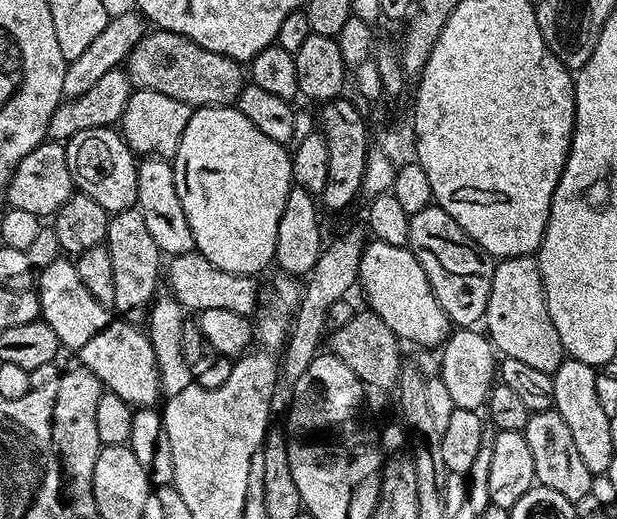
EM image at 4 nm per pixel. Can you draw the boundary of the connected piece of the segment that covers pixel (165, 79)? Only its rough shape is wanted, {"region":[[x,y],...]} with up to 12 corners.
{"region":[[158,28],[132,48],[134,89],[192,108],[235,106],[245,70]]}

